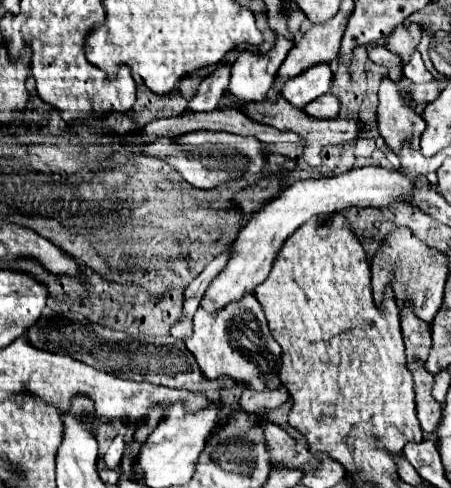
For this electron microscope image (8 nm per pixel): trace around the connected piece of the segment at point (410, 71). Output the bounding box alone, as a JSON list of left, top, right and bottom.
[404,52,434,84]

